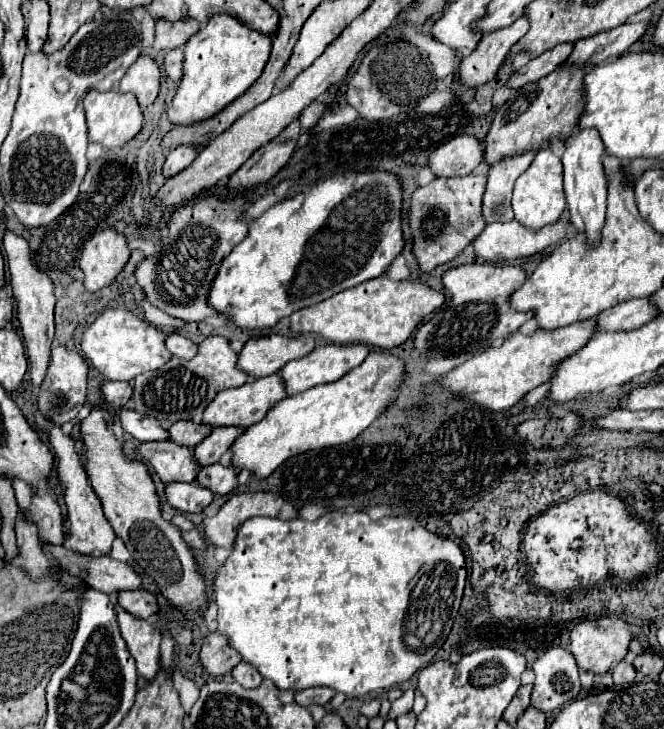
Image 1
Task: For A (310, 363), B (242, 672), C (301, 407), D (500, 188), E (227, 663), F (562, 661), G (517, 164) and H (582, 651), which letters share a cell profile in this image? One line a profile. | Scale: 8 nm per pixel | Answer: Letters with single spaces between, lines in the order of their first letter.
A
B
C
D G
E
F
H

